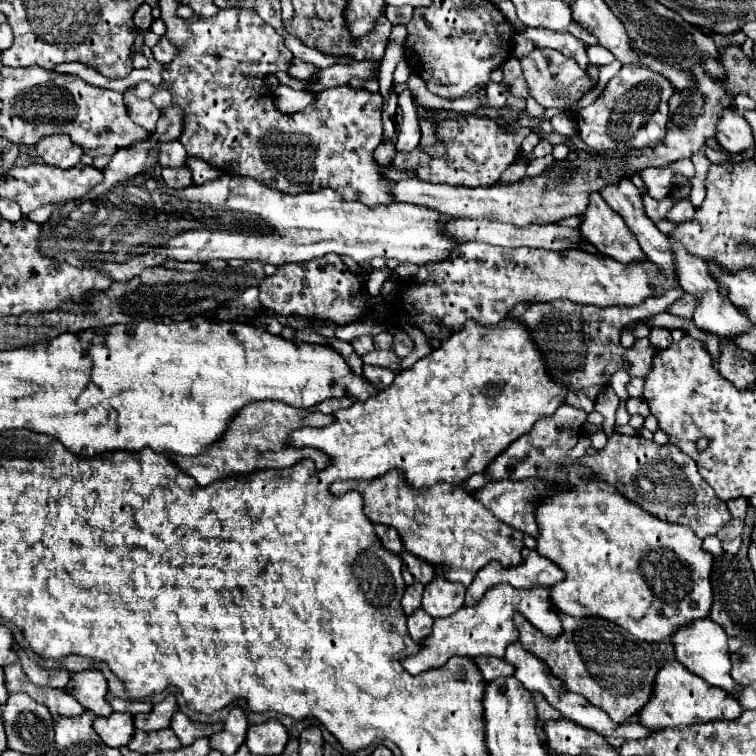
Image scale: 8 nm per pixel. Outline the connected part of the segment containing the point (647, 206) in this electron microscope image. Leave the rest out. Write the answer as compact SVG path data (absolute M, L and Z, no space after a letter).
M642 195L642 201L644 201L644 211L650 215L650 219L652 219L654 223L662 221L662 219L664 219L664 215L666 215L666 213L672 209L672 205L674 205L674 201L672 201L672 199L656 201L656 199L648 197L648 195Z

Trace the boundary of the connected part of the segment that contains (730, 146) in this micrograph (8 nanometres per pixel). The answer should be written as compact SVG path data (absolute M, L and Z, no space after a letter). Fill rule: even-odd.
M732 107L720 113L720 119L716 123L716 139L730 153L742 153L754 145L750 125Z

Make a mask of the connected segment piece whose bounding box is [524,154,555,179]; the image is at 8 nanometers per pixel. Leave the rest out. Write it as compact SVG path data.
M552 154L547 155L544 158L533 159L530 161L524 179L536 177L541 175L545 169L555 161Z

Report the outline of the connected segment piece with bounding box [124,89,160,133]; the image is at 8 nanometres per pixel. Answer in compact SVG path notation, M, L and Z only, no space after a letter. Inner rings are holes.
M128 89L124 93L124 103L128 105L128 115L132 117L132 121L140 127L144 127L146 131L154 131L156 129L156 121L160 117L160 109L146 99L138 99L134 97L134 89Z

